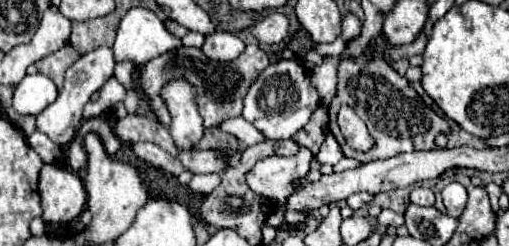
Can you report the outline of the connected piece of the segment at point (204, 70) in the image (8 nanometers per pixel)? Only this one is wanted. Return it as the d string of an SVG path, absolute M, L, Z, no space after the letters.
M247 45L245 51L229 63L211 61L197 47L179 47L175 51L167 51L155 59L147 61L141 71L141 83L143 83L145 93L151 97L151 109L157 115L157 121L168 126L171 123L171 117L167 111L167 105L161 97L161 87L165 83L181 79L185 75L185 79L197 89L199 115L203 117L205 129L209 129L209 127L217 127L223 119L241 115L241 109L243 109L241 101L243 101L243 95L247 93L247 87L251 87L251 83L259 77L259 71L263 71L267 65L269 65L269 59L257 45Z

